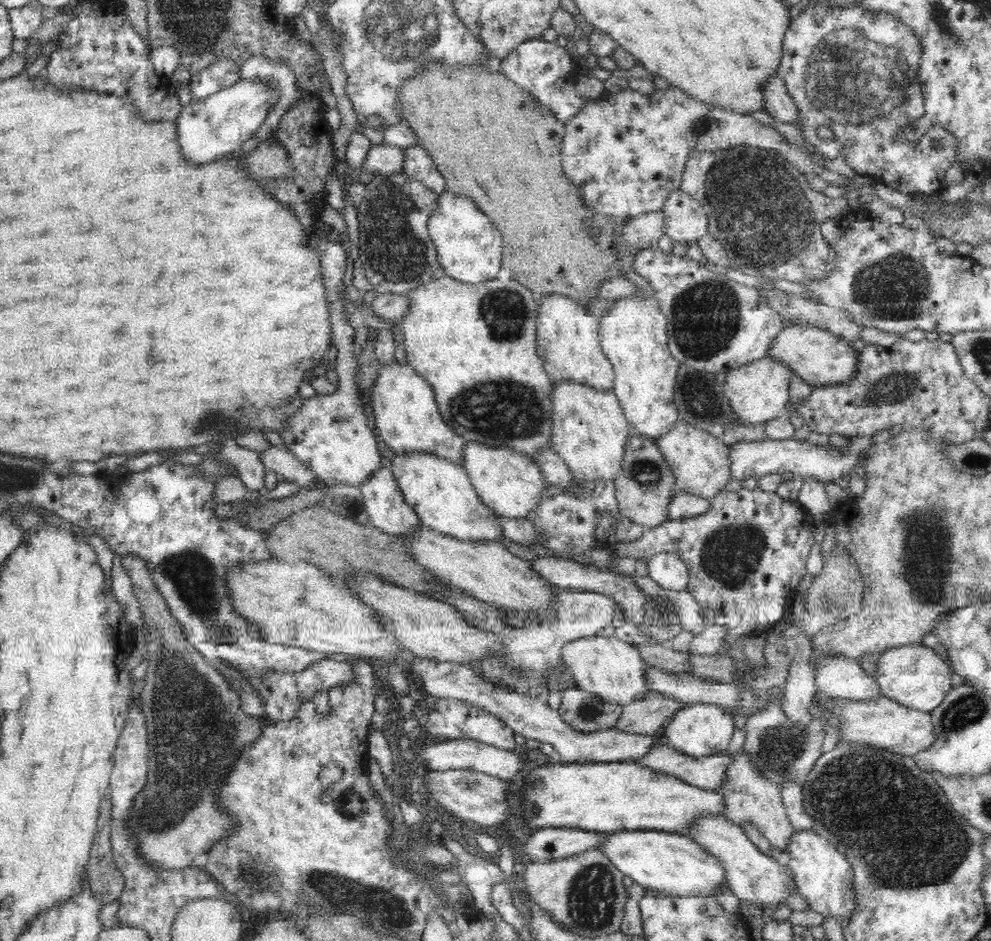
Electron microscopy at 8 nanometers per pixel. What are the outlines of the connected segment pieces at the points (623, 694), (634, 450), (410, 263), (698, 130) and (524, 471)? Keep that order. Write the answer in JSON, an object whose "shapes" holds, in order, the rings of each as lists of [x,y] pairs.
{"shapes":[[[[596,634],[572,640],[564,644],[561,658],[572,670],[576,687],[599,696],[605,704],[624,707],[637,702],[651,691],[647,678],[649,664],[644,661],[635,646],[619,640],[614,634]]],[[[631,431],[630,437],[626,452],[624,452],[624,455],[626,455],[626,458],[624,458],[624,472],[622,472],[619,479],[614,480],[616,496],[619,502],[618,514],[622,517],[627,517],[631,522],[640,525],[644,529],[656,528],[656,526],[670,521],[670,504],[678,489],[676,475],[656,442],[633,431]]],[[[404,172],[376,175],[368,182],[367,192],[357,209],[360,264],[376,294],[408,295],[418,286],[446,275],[429,234],[428,220],[440,209],[437,193]]],[[[669,85],[666,89],[655,90],[651,95],[640,93],[627,88],[615,92],[610,90],[604,93],[603,97],[590,104],[586,104],[580,112],[578,112],[570,122],[564,124],[566,127],[566,136],[563,138],[562,158],[565,174],[577,184],[579,193],[584,198],[584,203],[593,210],[616,217],[621,223],[628,223],[633,218],[641,214],[661,210],[672,192],[681,189],[682,174],[688,160],[689,152],[694,148],[704,149],[706,151],[715,151],[716,149],[728,149],[737,147],[738,145],[755,146],[765,149],[777,150],[784,158],[786,158],[797,171],[805,174],[816,174],[822,180],[826,180],[828,184],[843,188],[848,192],[859,190],[865,194],[866,198],[880,199],[888,207],[894,207],[902,211],[904,216],[922,218],[928,220],[966,220],[971,215],[973,206],[972,200],[964,198],[952,206],[950,210],[947,208],[933,208],[927,202],[916,200],[911,194],[903,194],[886,183],[873,179],[872,186],[864,190],[864,186],[856,186],[854,180],[848,176],[842,176],[826,166],[820,166],[818,162],[814,162],[802,148],[791,141],[788,141],[780,132],[772,129],[771,126],[763,125],[756,118],[748,115],[737,115],[735,112],[725,111],[721,108],[708,108],[705,104],[698,102],[692,96],[684,94],[679,88]]],[[[470,441],[464,449],[463,467],[468,471],[480,499],[497,515],[508,519],[528,519],[533,511],[538,512],[550,485],[533,457],[510,448],[491,448]]]]}

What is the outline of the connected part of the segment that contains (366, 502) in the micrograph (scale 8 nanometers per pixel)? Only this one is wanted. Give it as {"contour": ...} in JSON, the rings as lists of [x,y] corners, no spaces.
{"contour":[[[384,467],[375,476],[368,479],[360,486],[364,510],[368,515],[368,522],[376,528],[391,535],[414,536],[418,530],[424,527],[420,515],[412,506],[406,503],[404,493],[396,481],[396,477],[391,468]]]}

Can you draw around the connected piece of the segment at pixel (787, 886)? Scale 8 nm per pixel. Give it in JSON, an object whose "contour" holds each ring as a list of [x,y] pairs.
{"contour":[[[704,816],[694,824],[688,837],[703,844],[714,856],[718,857],[727,868],[728,888],[742,901],[756,904],[760,908],[778,910],[787,906],[790,896],[798,894],[796,879],[788,860],[776,860],[768,853],[760,851],[750,840],[745,828],[733,823],[725,816]]]}

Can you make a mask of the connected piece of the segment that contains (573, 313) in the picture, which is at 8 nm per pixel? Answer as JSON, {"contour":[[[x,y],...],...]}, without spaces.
{"contour":[[[564,296],[540,298],[538,304],[538,352],[551,379],[556,383],[580,383],[600,392],[613,390],[615,374],[600,342],[599,319]]]}

